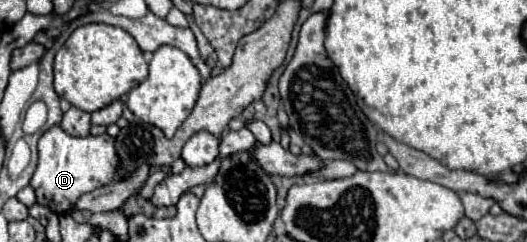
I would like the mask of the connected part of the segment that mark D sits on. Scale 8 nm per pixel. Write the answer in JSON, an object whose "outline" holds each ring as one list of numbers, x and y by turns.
{"outline":[[53,125,39,139,39,163,31,177,31,187,35,189,39,205,45,205,61,215,71,211,81,195,109,185,117,175,121,175,121,161,115,151,113,137,107,133,99,137,73,137,59,125]]}

